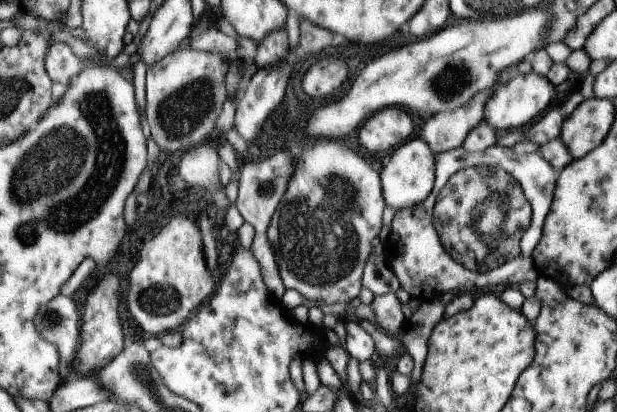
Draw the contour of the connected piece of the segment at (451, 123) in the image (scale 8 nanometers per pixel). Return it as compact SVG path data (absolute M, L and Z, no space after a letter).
M516 64L505 67L498 73L495 82L486 89L476 92L464 105L447 112L438 112L426 118L419 135L428 145L432 155L461 147L466 134L483 121L486 100L502 84L516 74Z

